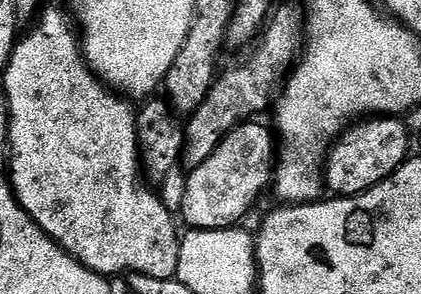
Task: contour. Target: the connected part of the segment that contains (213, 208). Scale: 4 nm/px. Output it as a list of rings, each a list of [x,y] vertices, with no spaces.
[[[247,121],[239,127],[233,127],[220,141],[216,153],[204,161],[204,165],[193,168],[187,174],[184,189],[184,205],[181,218],[186,218],[186,227],[196,231],[222,231],[226,227],[237,227],[242,218],[254,207],[254,202],[262,195],[262,190],[271,186],[276,166],[276,139],[266,127],[261,127],[258,121]]]

